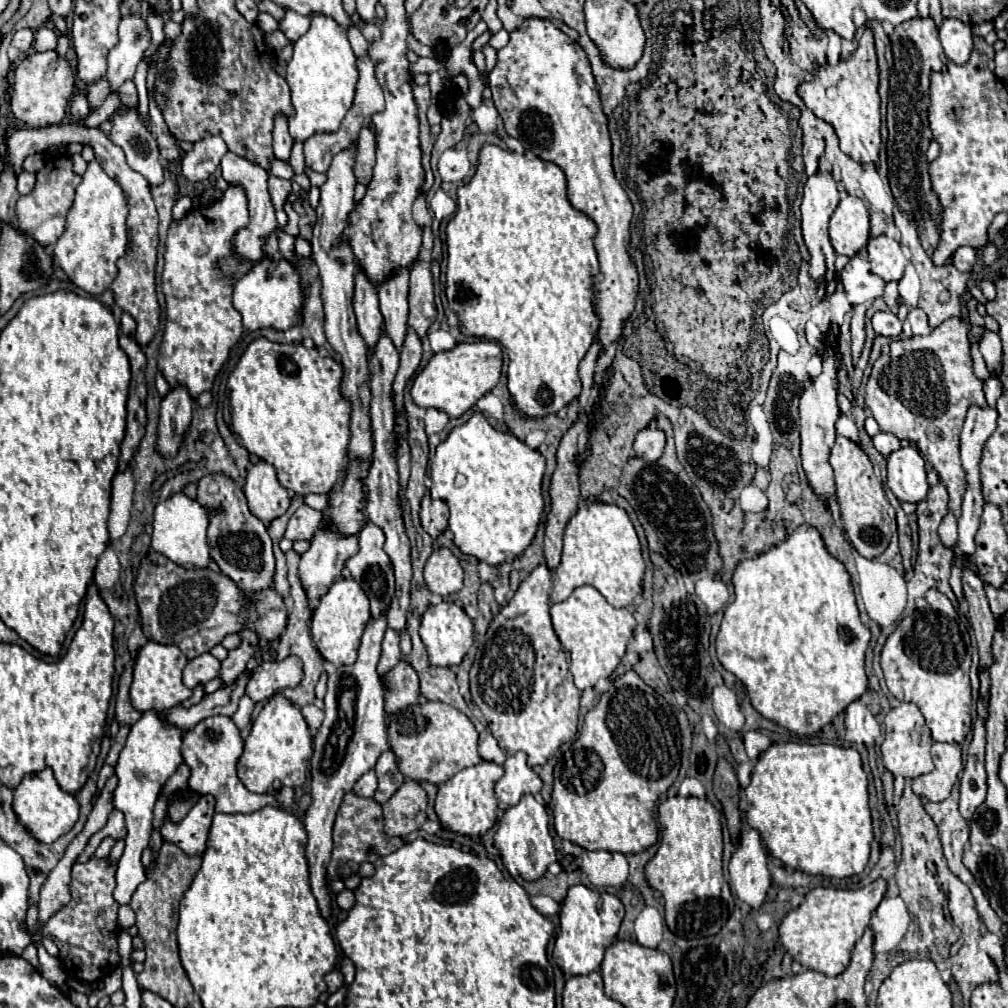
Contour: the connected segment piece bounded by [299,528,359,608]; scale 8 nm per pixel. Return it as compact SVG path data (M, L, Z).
M323 528L315 532L311 546L301 556L299 564L299 578L309 602L313 602L311 608L315 608L315 602L329 592L331 584L339 580L345 560L351 558L357 550L357 536L341 538L335 536L335 532L327 532Z

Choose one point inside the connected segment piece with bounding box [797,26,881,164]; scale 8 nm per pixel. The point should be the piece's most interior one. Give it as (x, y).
(845, 95)

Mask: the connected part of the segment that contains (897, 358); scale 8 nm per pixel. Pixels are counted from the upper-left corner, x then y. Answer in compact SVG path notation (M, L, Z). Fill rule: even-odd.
M957 316L957 318L945 320L927 336L893 340L887 346L887 350L883 350L883 354L875 360L873 372L865 386L865 406L871 410L881 432L891 432L899 440L905 438L905 440L913 442L917 446L917 450L921 452L921 456L933 464L933 468L939 474L939 480L945 484L945 488L949 492L949 510L939 526L939 538L951 550L957 548L957 520L961 516L963 492L967 490L965 472L963 472L961 458L959 458L959 432L961 432L965 414L971 408L971 404L975 404L979 408L987 408L985 394L983 394L983 382L973 374L973 362L971 362L971 338L975 342L979 342L983 336L983 330L985 330L983 326L973 326L973 324L965 322L961 316ZM937 360L941 364L943 376L937 376Z

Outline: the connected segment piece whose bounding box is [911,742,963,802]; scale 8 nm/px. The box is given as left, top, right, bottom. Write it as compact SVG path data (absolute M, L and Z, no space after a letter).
M935 742L931 746L931 756L935 770L923 776L913 778L913 792L929 802L941 802L951 794L951 788L959 780L959 772L963 770L961 748L957 744Z

